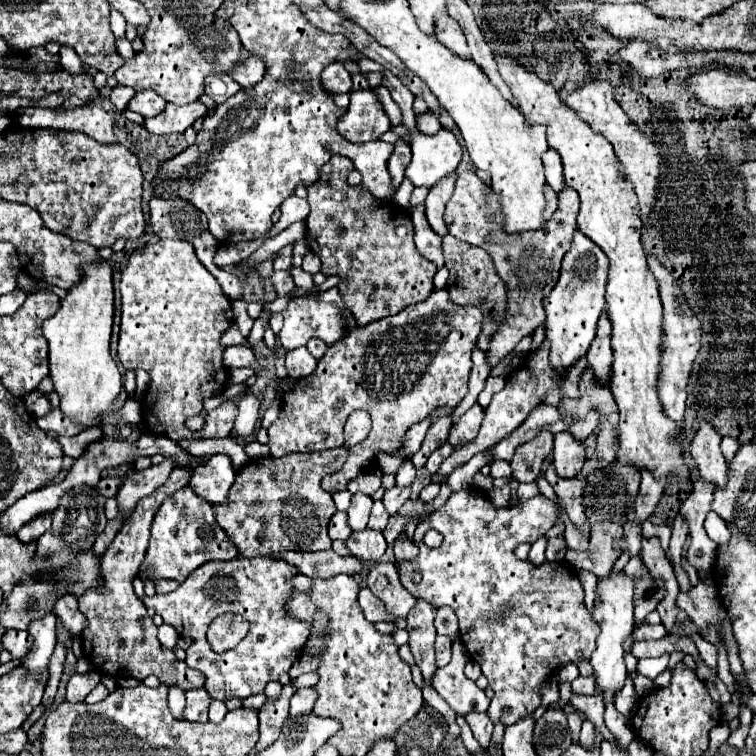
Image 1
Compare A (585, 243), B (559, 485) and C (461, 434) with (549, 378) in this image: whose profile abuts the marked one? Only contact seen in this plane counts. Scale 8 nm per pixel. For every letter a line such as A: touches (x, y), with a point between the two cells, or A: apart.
A: touches (550, 363)
B: apart
C: touches (477, 432)

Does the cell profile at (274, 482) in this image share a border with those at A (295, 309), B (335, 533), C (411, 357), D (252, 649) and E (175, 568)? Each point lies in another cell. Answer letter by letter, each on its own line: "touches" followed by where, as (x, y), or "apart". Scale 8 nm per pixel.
A: apart
B: touches (327, 527)
C: touches (316, 451)
D: touches (254, 556)
E: touches (224, 531)

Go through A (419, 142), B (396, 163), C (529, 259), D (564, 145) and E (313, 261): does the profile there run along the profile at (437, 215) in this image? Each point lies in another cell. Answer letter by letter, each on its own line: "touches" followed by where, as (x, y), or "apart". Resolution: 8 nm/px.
A: touches (441, 178)
B: apart
C: touches (446, 204)
D: apart
E: apart

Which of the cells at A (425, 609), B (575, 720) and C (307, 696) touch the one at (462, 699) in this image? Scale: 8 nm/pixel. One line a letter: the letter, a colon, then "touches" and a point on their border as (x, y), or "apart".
A: touches (432, 675)
B: apart
C: apart

